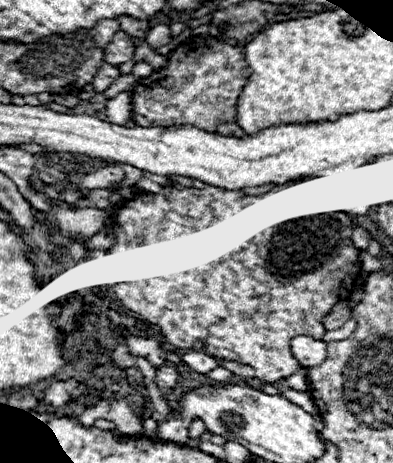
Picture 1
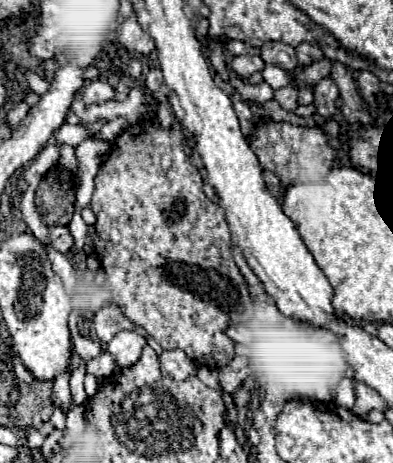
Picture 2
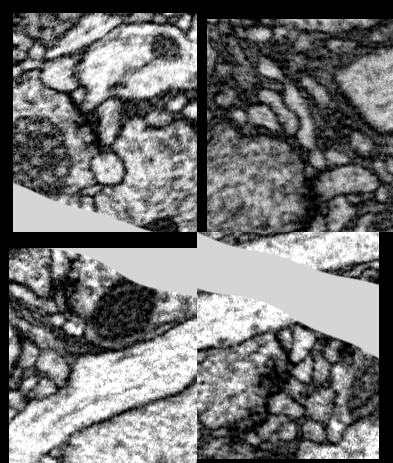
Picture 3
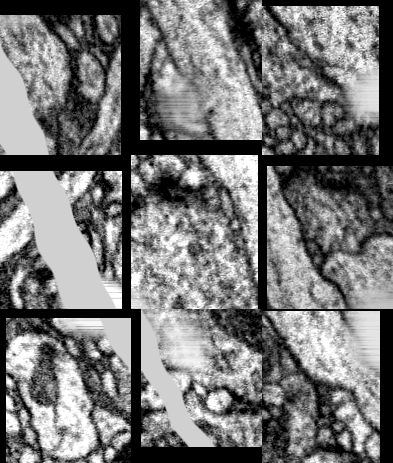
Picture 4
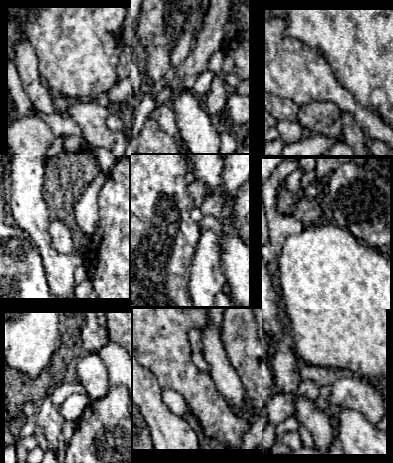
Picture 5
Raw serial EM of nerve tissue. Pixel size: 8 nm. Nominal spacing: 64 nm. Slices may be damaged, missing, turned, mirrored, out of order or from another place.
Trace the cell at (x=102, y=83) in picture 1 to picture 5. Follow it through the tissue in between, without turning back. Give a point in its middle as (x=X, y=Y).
(x=240, y=109)

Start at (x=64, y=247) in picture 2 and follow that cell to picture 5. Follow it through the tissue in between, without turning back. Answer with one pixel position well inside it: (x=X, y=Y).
(x=62, y=240)

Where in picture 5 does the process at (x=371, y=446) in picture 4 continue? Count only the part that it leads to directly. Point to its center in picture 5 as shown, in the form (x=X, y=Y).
(x=291, y=439)

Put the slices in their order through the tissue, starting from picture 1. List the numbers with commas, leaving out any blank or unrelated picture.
1, 3, 4, 2, 5

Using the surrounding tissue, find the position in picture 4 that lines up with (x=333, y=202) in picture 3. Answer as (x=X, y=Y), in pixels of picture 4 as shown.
(x=153, y=174)

